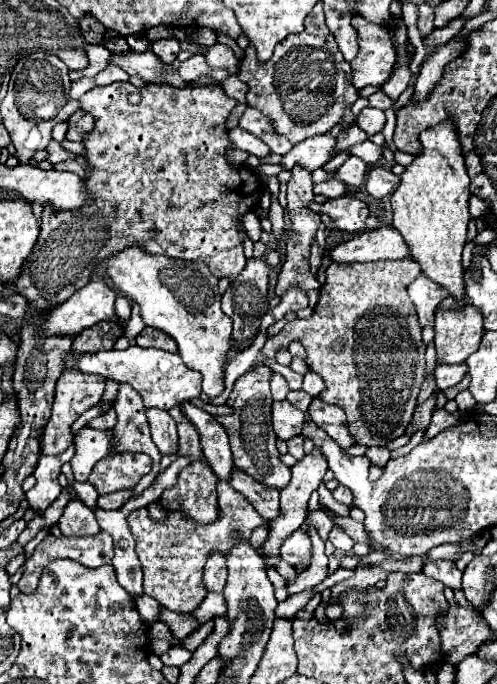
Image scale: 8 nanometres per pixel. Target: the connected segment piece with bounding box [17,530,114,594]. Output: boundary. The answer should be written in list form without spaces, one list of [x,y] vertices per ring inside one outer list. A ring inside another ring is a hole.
[[[101,530],[99,534],[87,536],[87,538],[65,538],[65,536],[55,538],[53,534],[49,534],[49,536],[35,548],[35,552],[25,560],[25,564],[23,564],[25,572],[23,572],[23,576],[21,576],[21,580],[19,580],[17,586],[19,586],[19,590],[21,590],[23,594],[35,592],[37,586],[39,586],[39,576],[43,574],[43,568],[47,568],[47,564],[51,564],[51,562],[57,560],[57,558],[69,558],[69,560],[75,560],[75,562],[79,562],[79,564],[83,564],[83,566],[91,566],[91,568],[101,566],[101,564],[109,564],[114,555],[113,549],[114,545],[111,536],[107,536],[103,530]]]

